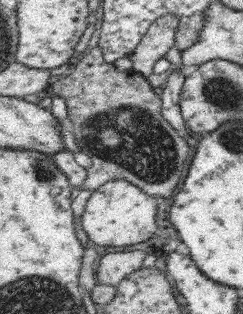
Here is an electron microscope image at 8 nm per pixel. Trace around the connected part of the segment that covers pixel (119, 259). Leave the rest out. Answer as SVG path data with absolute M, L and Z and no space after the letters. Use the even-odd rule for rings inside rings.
M144 251L110 252L97 259L95 280L104 285L118 286L128 275L141 269L144 259Z

